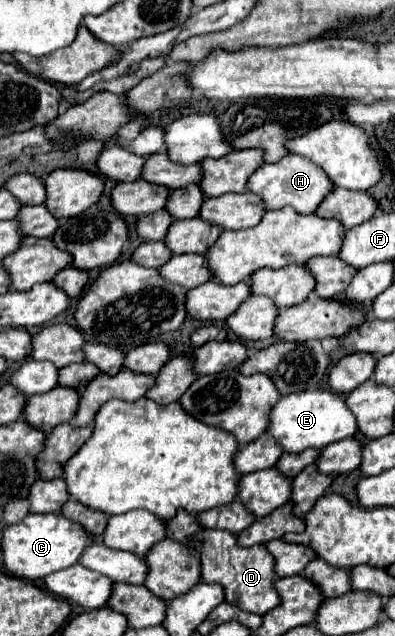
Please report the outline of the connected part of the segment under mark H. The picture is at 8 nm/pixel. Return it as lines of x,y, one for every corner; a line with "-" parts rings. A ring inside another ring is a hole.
290,155
290,157
284,157
284,161
262,165
248,179
248,191
260,195
262,201
266,203
266,209
282,209
290,205
298,213
316,213
316,209
326,199
326,195
334,191
334,185
322,167
314,165
306,157

